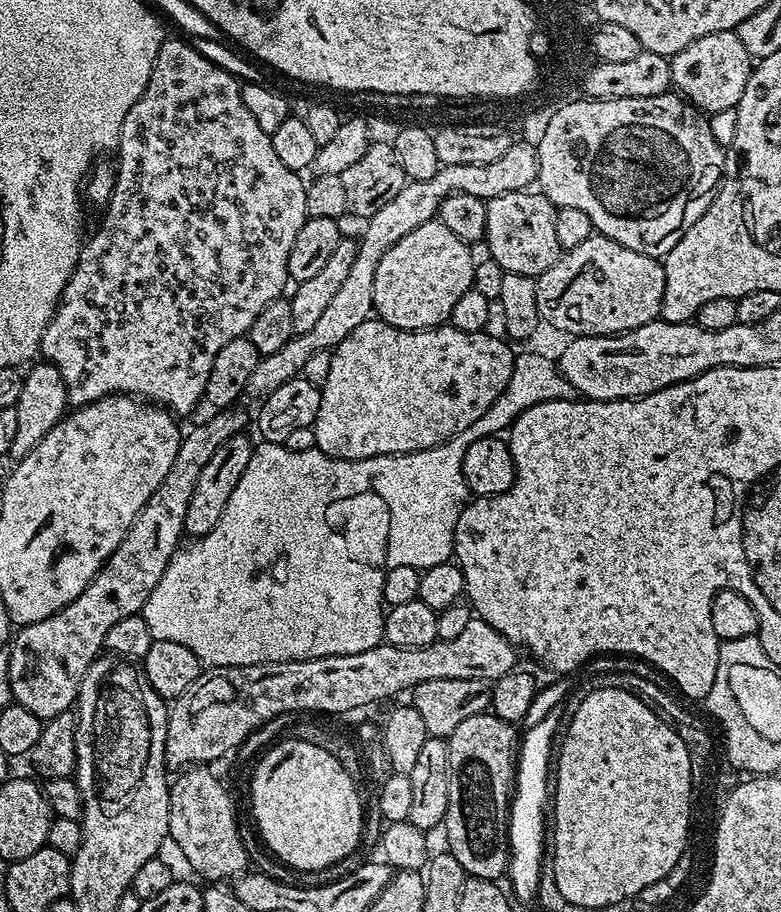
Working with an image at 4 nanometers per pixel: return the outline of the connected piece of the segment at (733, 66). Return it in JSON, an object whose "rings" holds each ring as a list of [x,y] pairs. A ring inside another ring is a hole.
{"rings":[[[735,31],[715,32],[698,38],[677,56],[671,57],[670,63],[675,91],[701,112],[731,113],[739,105],[748,81],[750,57]]]}

